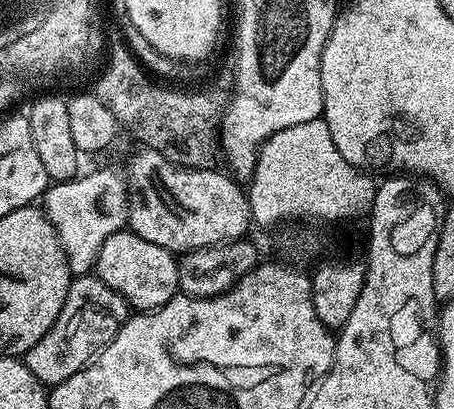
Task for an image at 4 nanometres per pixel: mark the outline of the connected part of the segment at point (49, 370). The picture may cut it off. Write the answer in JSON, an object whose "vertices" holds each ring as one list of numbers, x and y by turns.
{"vertices":[[96,275,74,276,67,291,67,299,63,303,63,311,59,311,59,319,27,351,23,358,26,367,39,379,41,384,52,387,71,379,75,371,79,371,84,365,88,365,106,345,115,339,115,335,121,330,121,324,131,316,131,306,111,286]]}

